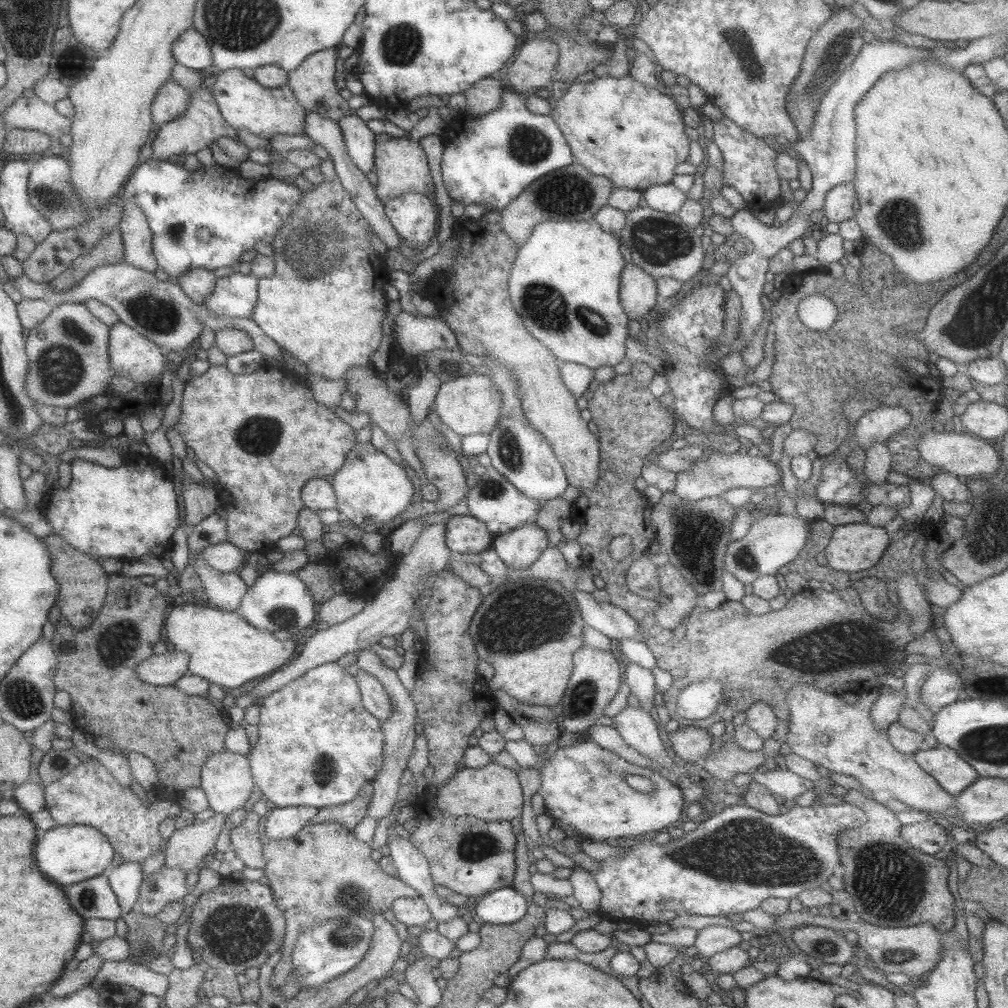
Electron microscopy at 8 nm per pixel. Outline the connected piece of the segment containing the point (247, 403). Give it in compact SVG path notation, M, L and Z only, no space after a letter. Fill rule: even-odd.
M267 360L262 362L262 366L258 370L250 374L234 374L228 370L226 365L210 365L204 374L190 378L186 382L183 392L181 419L179 420L178 428L191 453L212 468L218 478L219 486L222 486L220 500L222 500L223 508L228 513L226 518L228 541L235 544L242 552L248 551L250 553L263 553L264 546L272 546L280 538L292 534L292 530L298 527L298 512L305 507L302 502L303 486L312 478L335 475L338 469L342 468L348 453L355 445L357 433L352 426L342 421L334 410L330 410L328 407L316 402L312 391L296 382L294 376L290 376L287 373L285 376L280 367Z

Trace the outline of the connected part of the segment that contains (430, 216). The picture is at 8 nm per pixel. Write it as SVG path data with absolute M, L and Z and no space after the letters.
M406 192L383 204L392 227L407 244L419 248L437 236L438 208L433 198L419 192Z

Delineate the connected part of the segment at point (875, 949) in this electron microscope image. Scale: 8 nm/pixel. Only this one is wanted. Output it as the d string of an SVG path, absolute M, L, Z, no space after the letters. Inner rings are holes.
M856 922L854 930L858 933L858 946L862 947L866 954L870 955L872 966L876 966L876 971L889 973L902 972L910 978L921 977L924 973L928 974L937 964L940 950L942 950L942 939L944 935L936 929L935 925L929 922L921 922L914 926L896 928L878 928L868 922ZM888 950L914 950L914 958L906 962L886 962L886 952Z

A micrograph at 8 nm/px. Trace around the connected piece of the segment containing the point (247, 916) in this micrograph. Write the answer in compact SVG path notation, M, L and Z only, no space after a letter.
M240 881L240 892L219 892L217 889L202 893L193 907L190 926L186 942L198 960L203 960L210 968L216 970L216 977L206 980L202 986L202 993L207 997L223 996L230 1004L242 1004L246 1000L242 997L241 988L236 976L244 973L248 968L260 967L273 952L283 946L286 934L286 919L282 910L278 908L274 893L270 886L258 881Z

